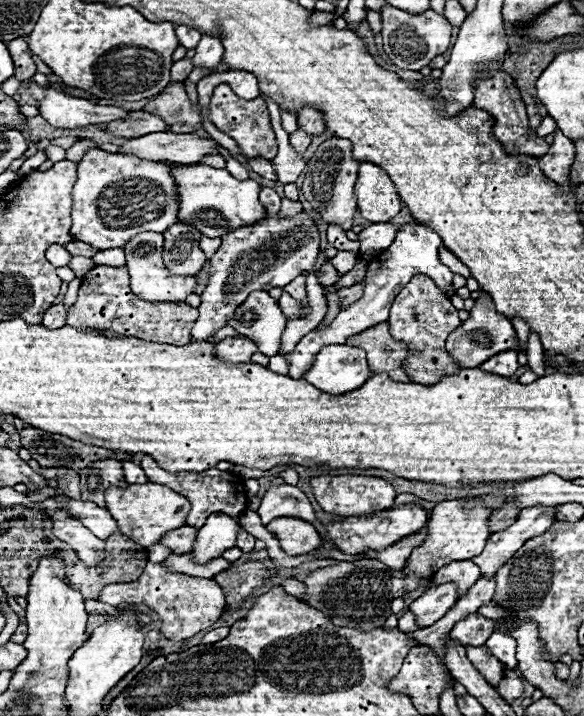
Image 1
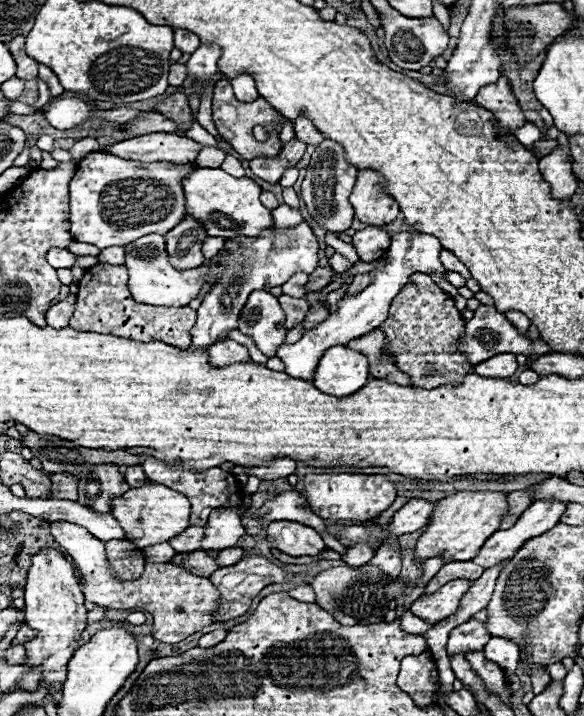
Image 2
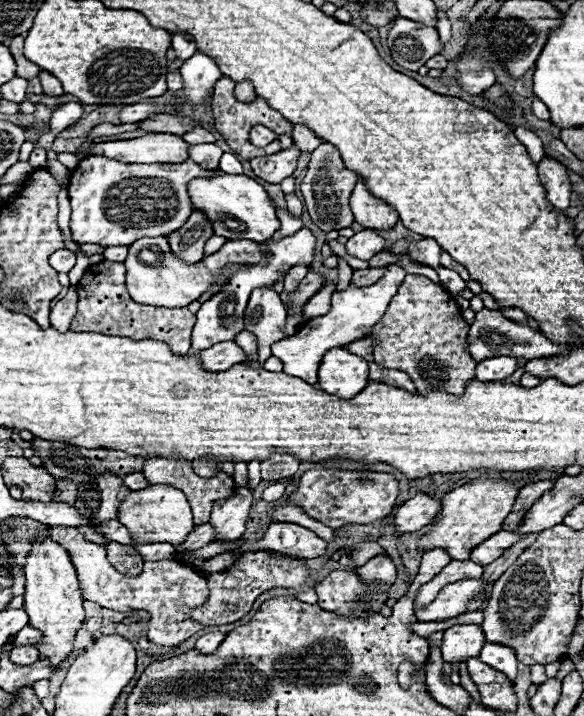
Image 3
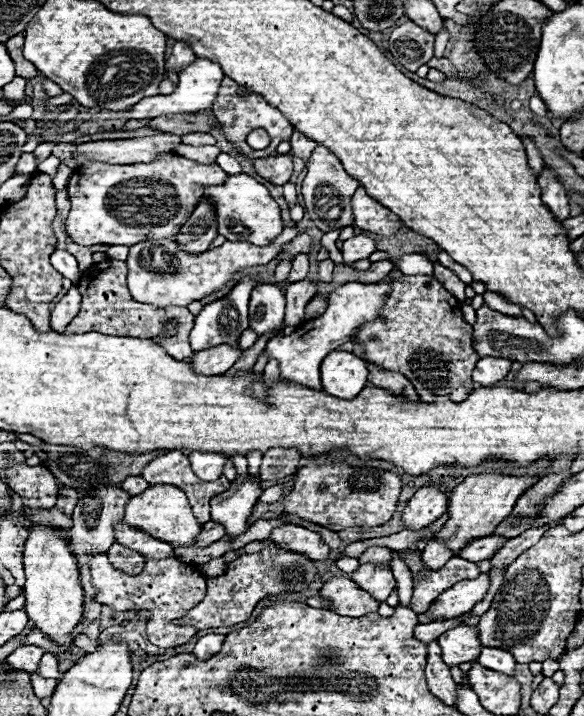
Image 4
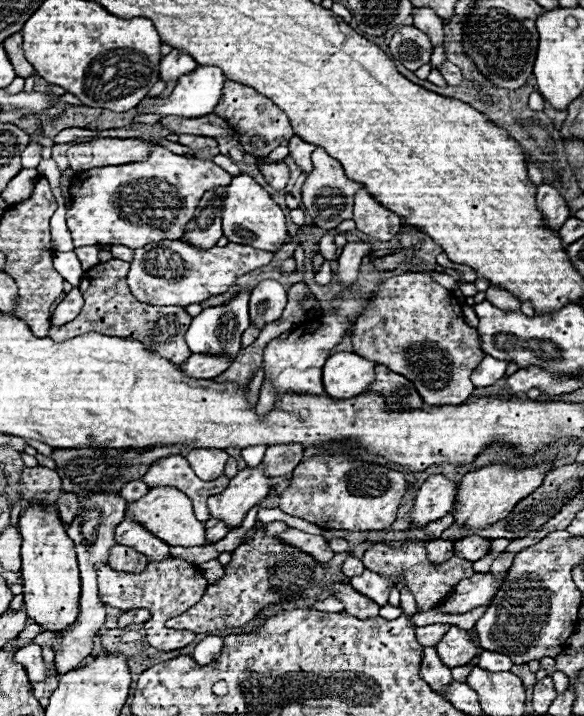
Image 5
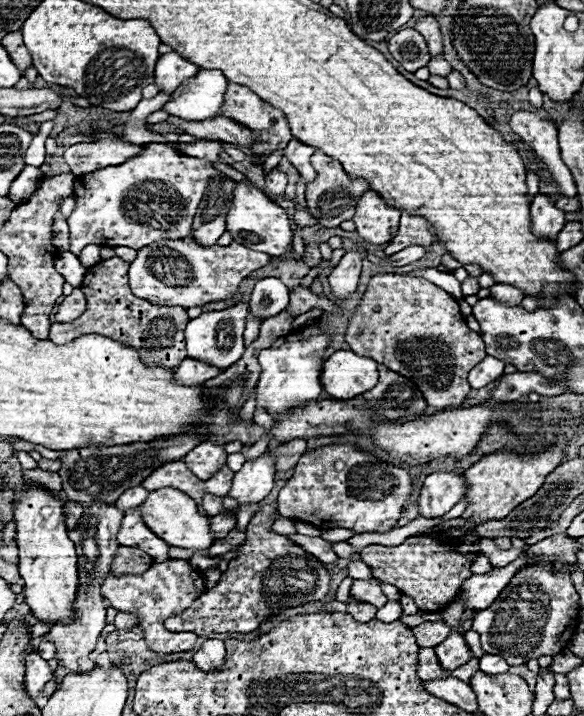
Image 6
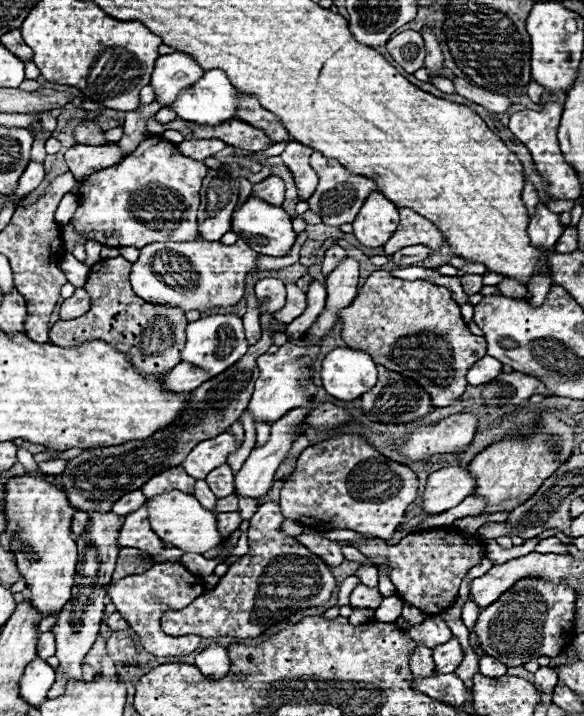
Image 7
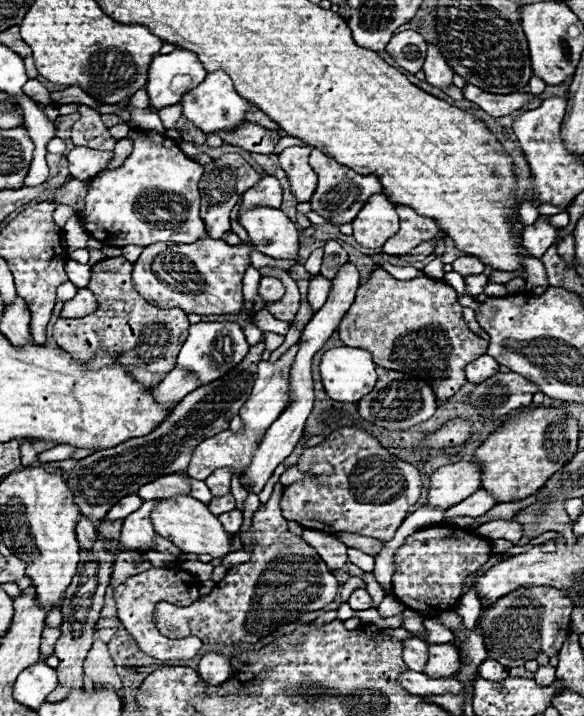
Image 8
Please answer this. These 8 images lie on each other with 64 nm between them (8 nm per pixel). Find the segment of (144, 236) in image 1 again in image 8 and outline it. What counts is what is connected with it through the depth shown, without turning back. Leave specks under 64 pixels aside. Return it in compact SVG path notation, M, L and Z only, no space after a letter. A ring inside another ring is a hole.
M204 238L194 244L150 244L134 262L136 290L160 308L182 308L186 314L232 314L244 310L242 276L250 266L250 246L228 246L224 240Z

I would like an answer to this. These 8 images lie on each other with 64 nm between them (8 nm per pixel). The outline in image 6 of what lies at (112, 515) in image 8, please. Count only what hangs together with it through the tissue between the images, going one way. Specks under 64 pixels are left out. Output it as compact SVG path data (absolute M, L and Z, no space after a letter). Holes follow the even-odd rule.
M142 486L128 488L128 492L124 492L124 494L116 500L116 508L120 508L122 512L134 510L134 508L138 508L146 498L148 498L148 492L146 492Z

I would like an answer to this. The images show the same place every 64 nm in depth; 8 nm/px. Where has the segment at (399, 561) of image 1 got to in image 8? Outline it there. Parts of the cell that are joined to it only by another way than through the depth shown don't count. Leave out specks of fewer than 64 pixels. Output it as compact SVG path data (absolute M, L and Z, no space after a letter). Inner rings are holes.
M356 588L356 590L352 592L352 596L348 598L348 604L350 604L354 610L368 610L368 608L372 608L372 600L370 600L368 592L362 590L362 588Z

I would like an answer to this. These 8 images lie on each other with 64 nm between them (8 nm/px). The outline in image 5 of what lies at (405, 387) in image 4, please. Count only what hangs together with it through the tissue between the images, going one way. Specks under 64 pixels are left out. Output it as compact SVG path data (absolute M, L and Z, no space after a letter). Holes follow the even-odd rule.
M376 368L376 382L368 390L384 396L388 410L418 410L424 406L414 384L388 368Z

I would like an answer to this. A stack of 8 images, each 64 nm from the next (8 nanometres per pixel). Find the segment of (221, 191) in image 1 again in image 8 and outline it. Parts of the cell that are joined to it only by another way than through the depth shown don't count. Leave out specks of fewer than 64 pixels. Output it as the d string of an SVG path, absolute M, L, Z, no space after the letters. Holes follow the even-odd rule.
M254 208L238 222L258 252L276 260L298 260L298 228L282 210Z

